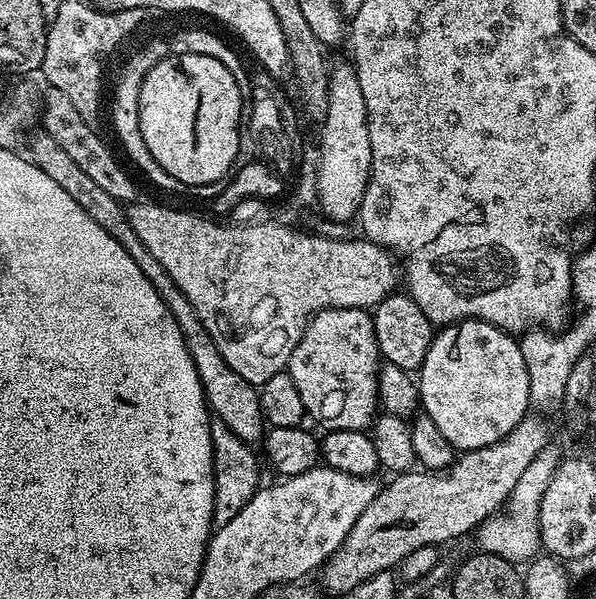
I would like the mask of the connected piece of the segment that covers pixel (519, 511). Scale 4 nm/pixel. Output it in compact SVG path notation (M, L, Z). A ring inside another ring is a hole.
M547 445L541 453L525 468L521 480L517 480L517 488L507 497L500 513L484 520L477 531L478 549L484 554L496 554L516 564L526 563L540 553L539 513L541 498L545 496L545 488L549 488L549 480L553 480L555 470L561 461L561 454L554 450L554 445Z

